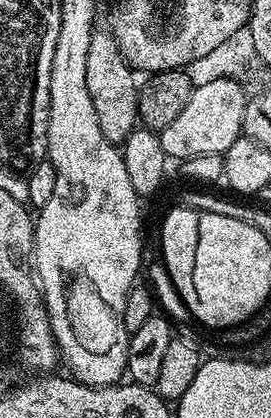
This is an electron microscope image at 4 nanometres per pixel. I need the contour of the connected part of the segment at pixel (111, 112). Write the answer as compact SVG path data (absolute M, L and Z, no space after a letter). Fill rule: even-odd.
M96 31L92 43L88 43L88 91L92 95L92 104L96 106L96 119L104 139L113 145L121 146L128 135L139 124L138 90L139 82L134 82L135 70L122 58L120 47L114 41L114 34L109 31Z

